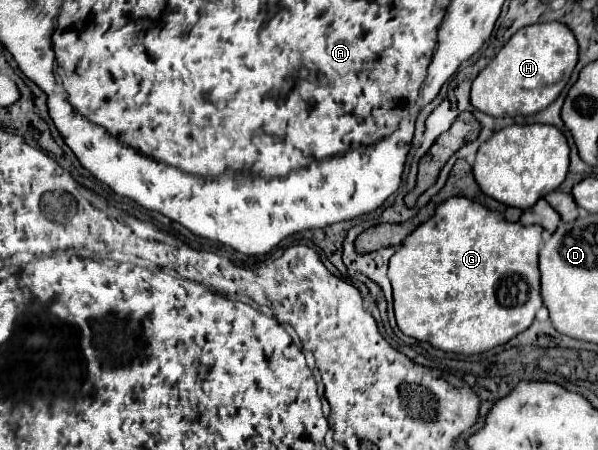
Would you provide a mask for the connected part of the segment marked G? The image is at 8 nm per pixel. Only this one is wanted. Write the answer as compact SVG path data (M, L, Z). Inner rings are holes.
M451 197L445 203L441 203L435 209L435 215L421 223L401 245L399 251L395 251L395 255L389 261L389 279L393 285L393 303L395 303L395 317L397 317L397 325L399 329L409 335L415 337L419 341L429 341L433 347L443 349L443 351L453 351L453 353L463 353L463 355L473 355L473 353L483 353L489 351L497 345L507 343L509 339L513 339L515 335L519 335L521 331L525 331L533 319L537 309L543 307L543 299L541 299L541 273L539 273L539 247L541 247L541 225L519 225L519 223L509 223L503 215L483 207L481 203L475 203L471 199L465 197Z

